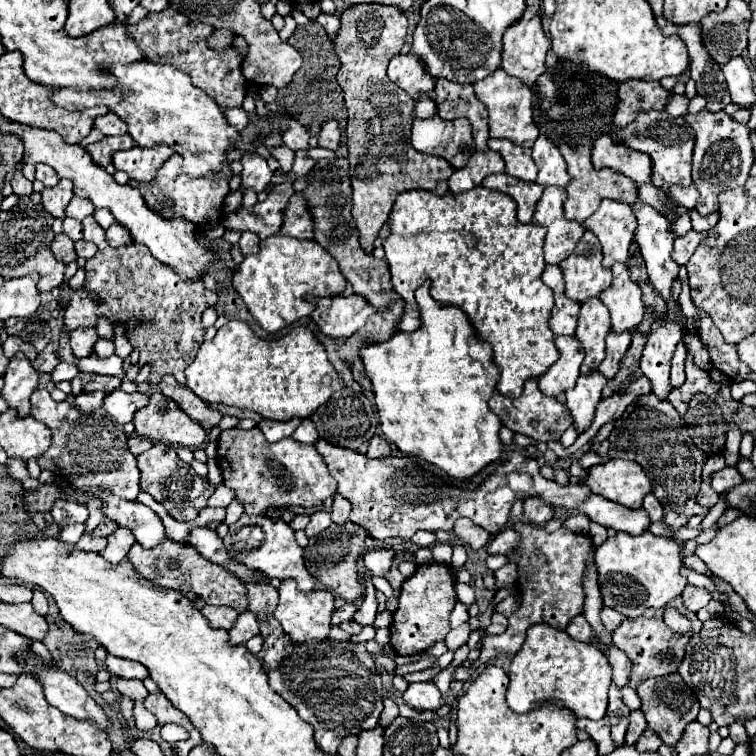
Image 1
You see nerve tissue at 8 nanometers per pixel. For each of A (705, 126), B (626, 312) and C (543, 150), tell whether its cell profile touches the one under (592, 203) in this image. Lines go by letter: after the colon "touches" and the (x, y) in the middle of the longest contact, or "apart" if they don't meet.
A: apart
B: apart
C: touches (566, 165)

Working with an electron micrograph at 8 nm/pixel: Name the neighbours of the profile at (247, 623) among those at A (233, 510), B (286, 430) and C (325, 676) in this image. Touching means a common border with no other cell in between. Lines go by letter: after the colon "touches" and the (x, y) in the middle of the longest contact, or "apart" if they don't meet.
A: apart
B: apart
C: touches (256, 619)

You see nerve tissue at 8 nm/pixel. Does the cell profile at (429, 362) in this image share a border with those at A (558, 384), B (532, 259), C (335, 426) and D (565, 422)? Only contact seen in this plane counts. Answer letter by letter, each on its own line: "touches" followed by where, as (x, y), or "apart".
A: apart
B: touches (467, 319)
C: touches (376, 411)
D: touches (491, 409)

